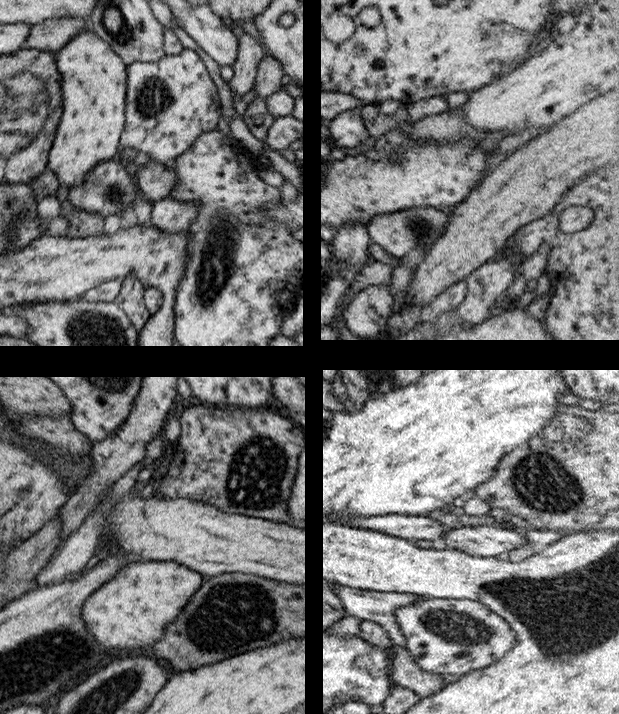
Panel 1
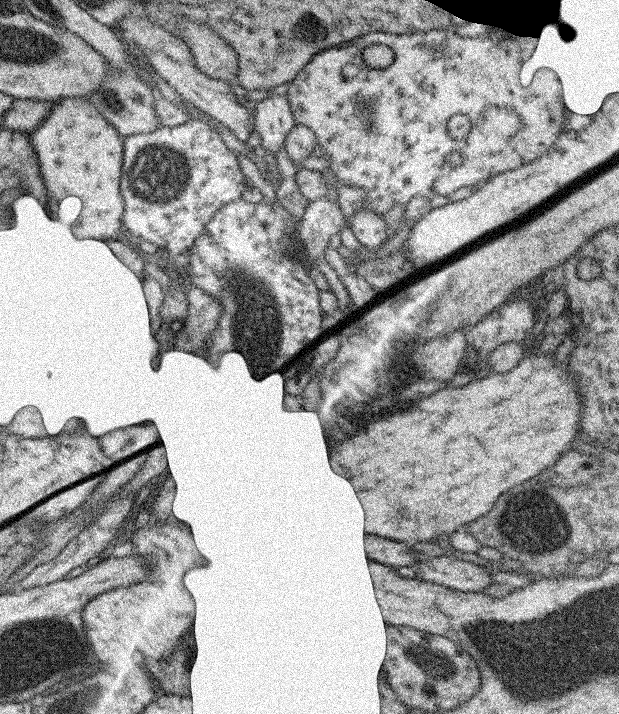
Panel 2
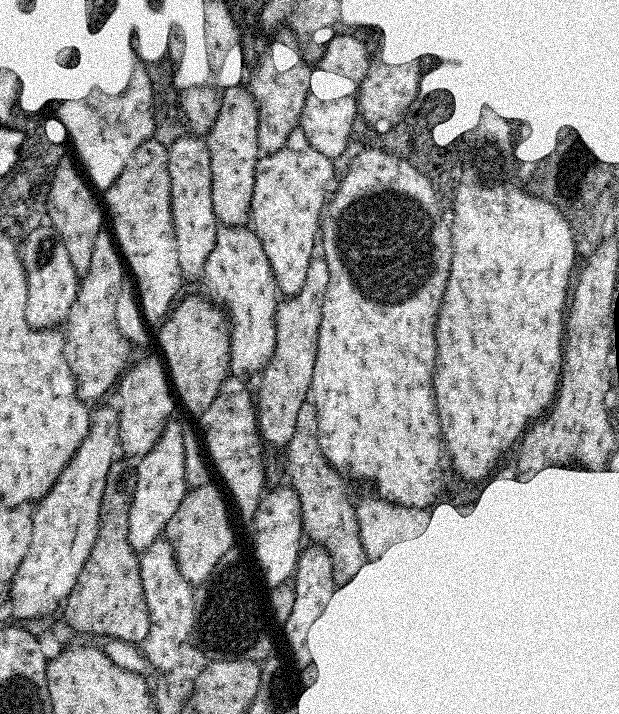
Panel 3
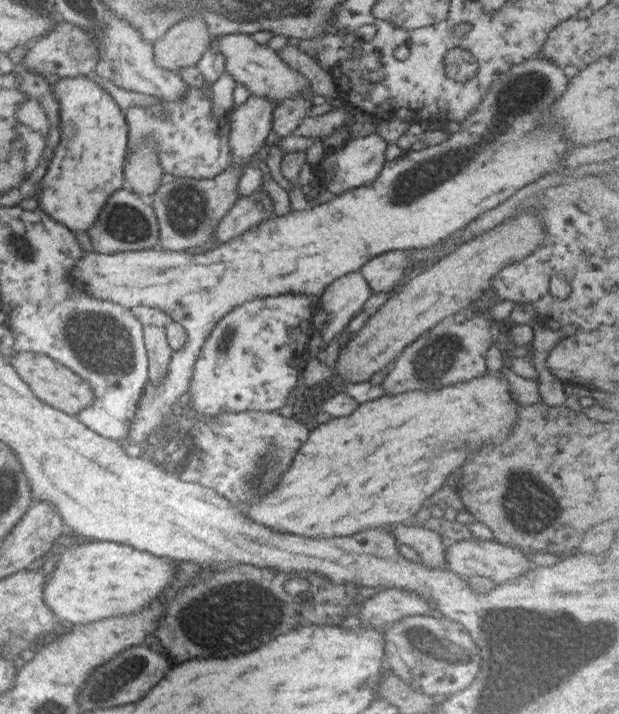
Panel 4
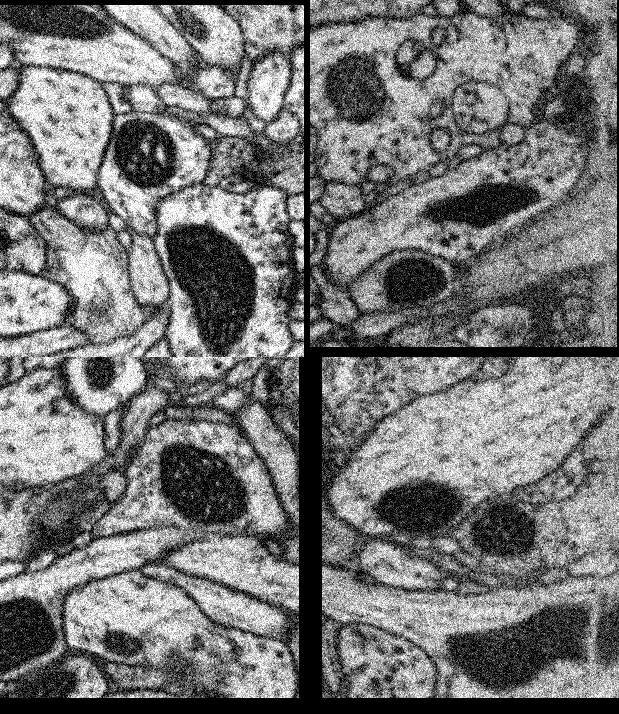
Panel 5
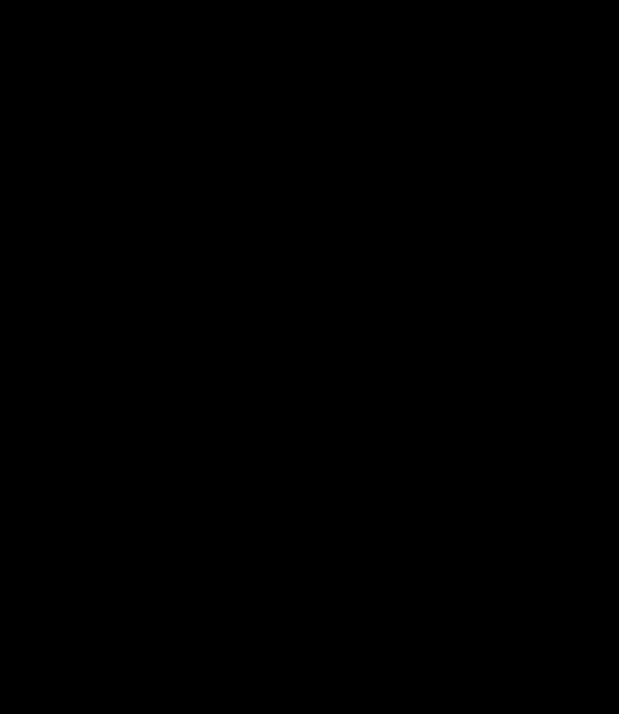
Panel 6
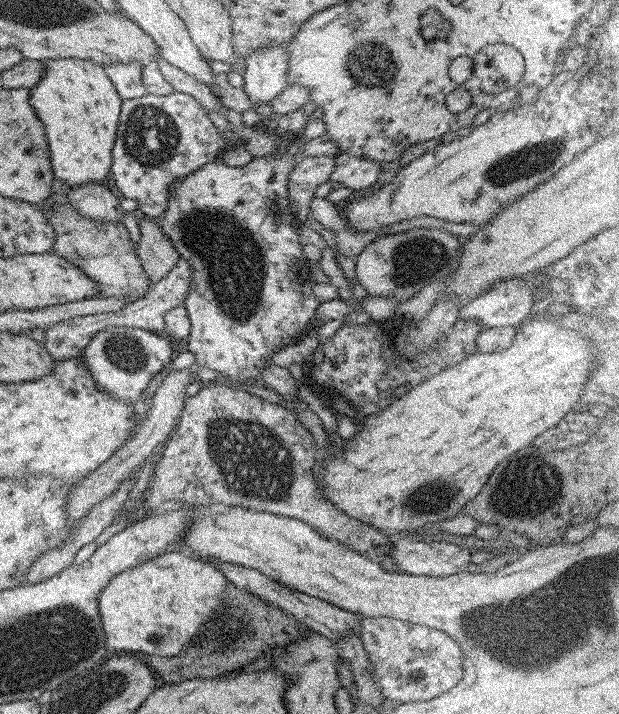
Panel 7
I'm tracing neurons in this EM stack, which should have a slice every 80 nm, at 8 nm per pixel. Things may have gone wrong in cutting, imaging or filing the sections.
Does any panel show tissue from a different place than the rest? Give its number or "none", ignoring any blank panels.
3

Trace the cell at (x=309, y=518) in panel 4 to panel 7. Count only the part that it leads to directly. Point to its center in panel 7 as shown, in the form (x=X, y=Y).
(x=424, y=459)

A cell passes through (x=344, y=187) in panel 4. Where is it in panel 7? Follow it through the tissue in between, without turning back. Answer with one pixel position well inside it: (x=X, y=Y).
(x=355, y=172)

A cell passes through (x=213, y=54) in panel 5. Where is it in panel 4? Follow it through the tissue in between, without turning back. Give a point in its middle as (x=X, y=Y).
(x=181, y=46)

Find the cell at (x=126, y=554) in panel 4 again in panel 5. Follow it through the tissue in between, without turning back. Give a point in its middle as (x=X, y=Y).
(x=131, y=618)

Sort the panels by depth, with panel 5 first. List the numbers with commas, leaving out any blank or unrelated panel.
5, 7, 2, 1, 4

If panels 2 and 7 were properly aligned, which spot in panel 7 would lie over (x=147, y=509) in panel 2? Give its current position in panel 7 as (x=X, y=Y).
(x=152, y=475)

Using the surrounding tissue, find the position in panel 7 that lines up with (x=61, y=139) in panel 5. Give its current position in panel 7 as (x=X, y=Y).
(x=72, y=129)

